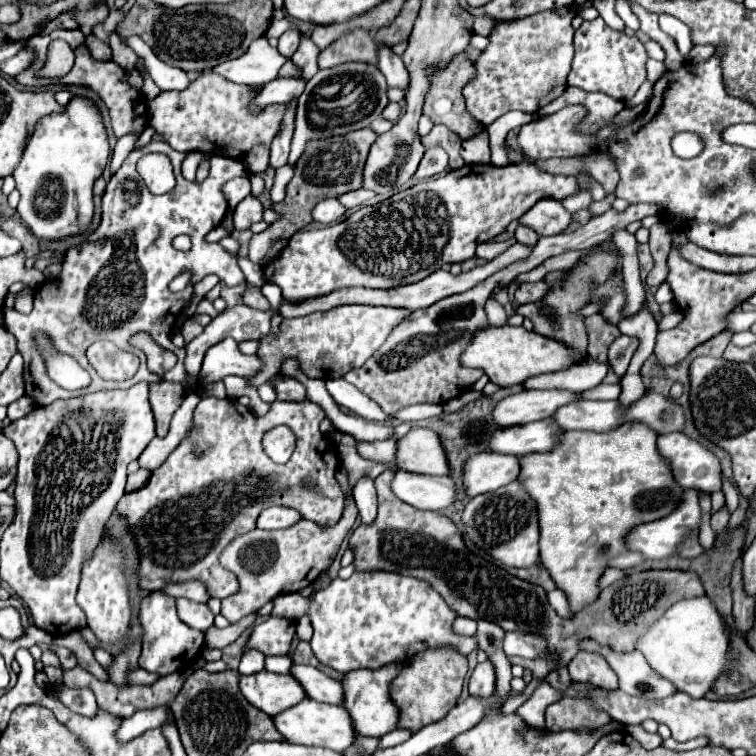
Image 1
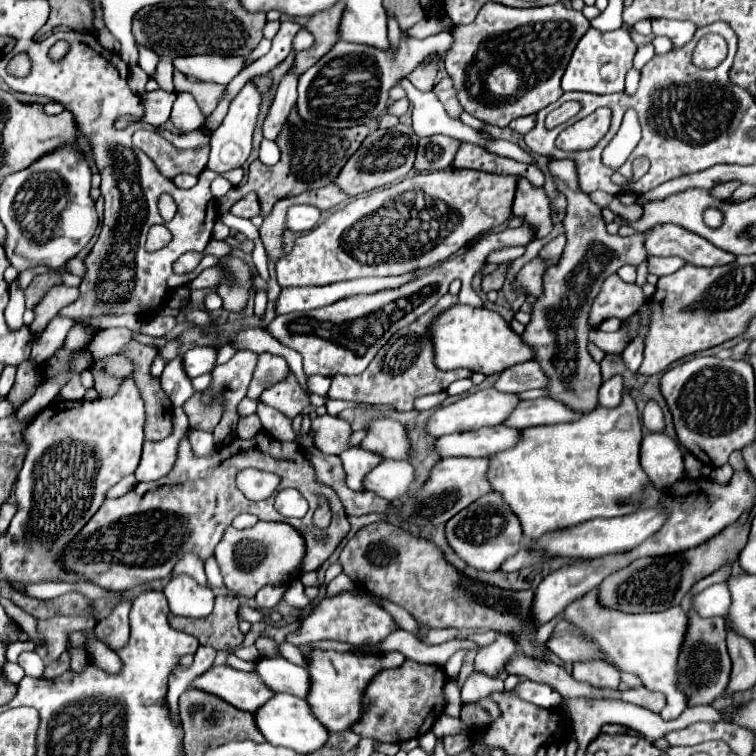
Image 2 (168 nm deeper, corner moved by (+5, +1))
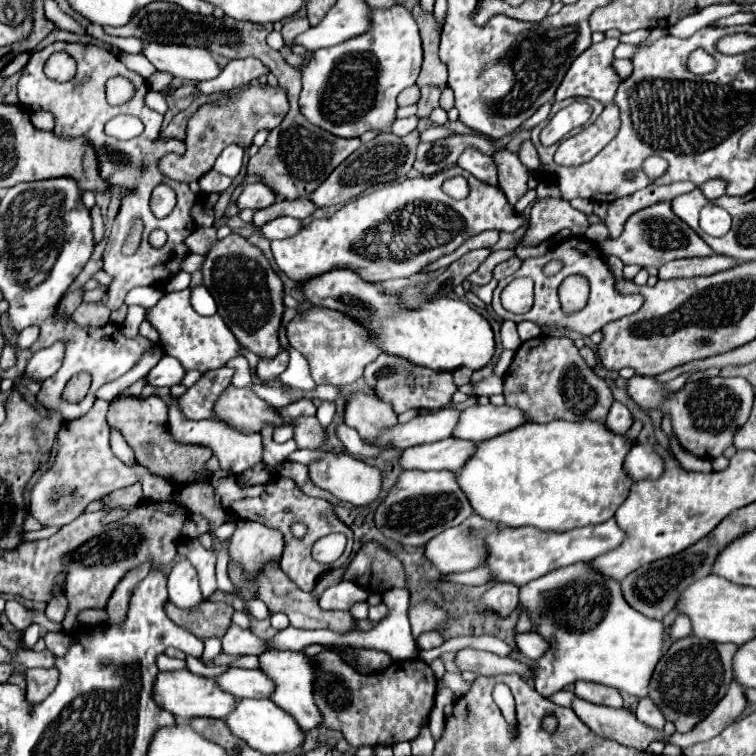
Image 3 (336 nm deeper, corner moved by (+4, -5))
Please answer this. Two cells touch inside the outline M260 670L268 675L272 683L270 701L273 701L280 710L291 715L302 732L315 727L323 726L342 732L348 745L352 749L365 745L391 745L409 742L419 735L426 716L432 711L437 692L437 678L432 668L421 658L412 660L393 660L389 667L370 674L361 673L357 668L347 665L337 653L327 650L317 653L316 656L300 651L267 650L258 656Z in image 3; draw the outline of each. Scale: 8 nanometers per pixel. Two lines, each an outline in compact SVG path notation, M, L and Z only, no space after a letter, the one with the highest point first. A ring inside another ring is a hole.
M267 650L258 656L260 670L268 675L272 683L270 701L273 701L280 710L291 715L302 732L321 726L321 715L313 702L313 674L315 664L313 656L300 651Z
M327 650L313 656L313 663L313 702L321 715L321 726L341 731L353 750L365 745L395 746L412 741L435 703L437 678L419 657L393 660L389 667L370 674L361 673Z

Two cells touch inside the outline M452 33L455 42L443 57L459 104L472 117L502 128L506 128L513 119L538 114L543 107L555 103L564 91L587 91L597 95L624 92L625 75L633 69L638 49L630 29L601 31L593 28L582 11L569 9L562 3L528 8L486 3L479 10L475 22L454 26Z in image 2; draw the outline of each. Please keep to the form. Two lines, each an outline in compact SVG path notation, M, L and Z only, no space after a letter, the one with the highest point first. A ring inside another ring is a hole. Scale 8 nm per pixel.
M486 3L479 10L475 22L453 27L455 42L443 56L445 69L453 80L457 100L464 112L489 125L506 128L513 119L538 114L543 107L555 103L564 92L561 87L564 69L571 60L576 42L589 26L590 20L583 16L582 11L569 9L562 3L528 8Z
M589 26L576 42L571 60L568 61L561 78L564 91L587 91L597 95L624 92L625 75L633 69L633 60L638 46L630 35L630 29L624 27L611 31L601 31Z

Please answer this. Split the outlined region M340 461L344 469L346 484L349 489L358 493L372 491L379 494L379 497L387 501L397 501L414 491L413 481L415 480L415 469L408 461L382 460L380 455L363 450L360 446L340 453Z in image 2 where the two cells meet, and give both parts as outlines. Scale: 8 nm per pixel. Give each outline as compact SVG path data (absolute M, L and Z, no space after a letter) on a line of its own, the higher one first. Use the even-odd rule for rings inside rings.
M354 446L352 449L340 453L339 457L344 469L347 487L358 493L365 492L365 484L363 483L365 476L382 461L382 457L363 450L360 446Z
M382 460L365 476L366 491L379 494L387 501L397 501L414 491L415 469L408 461Z

